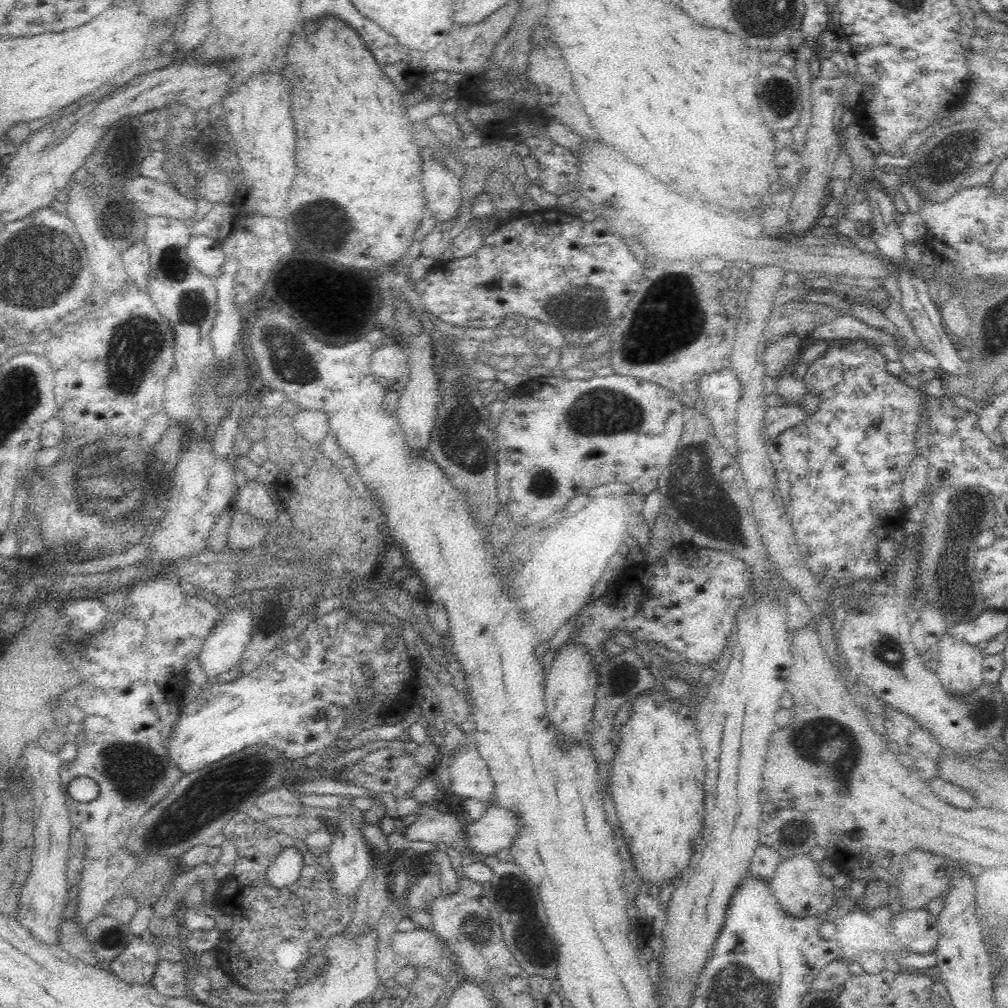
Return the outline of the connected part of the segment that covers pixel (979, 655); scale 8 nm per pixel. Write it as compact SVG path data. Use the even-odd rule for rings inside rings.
M950 626L935 647L939 654L938 677L944 689L951 694L970 694L992 670L992 663L983 657L983 645L967 644L956 639Z

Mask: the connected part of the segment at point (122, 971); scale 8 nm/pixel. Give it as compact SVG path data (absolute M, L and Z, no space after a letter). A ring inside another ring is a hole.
M133 935L126 948L106 967L124 982L151 984L151 974L159 958L159 949L150 941L150 936Z

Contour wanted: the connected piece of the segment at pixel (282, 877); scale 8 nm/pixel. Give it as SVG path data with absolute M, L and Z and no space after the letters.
M285 848L275 859L266 872L266 881L274 887L290 884L301 874L303 858L297 848Z

